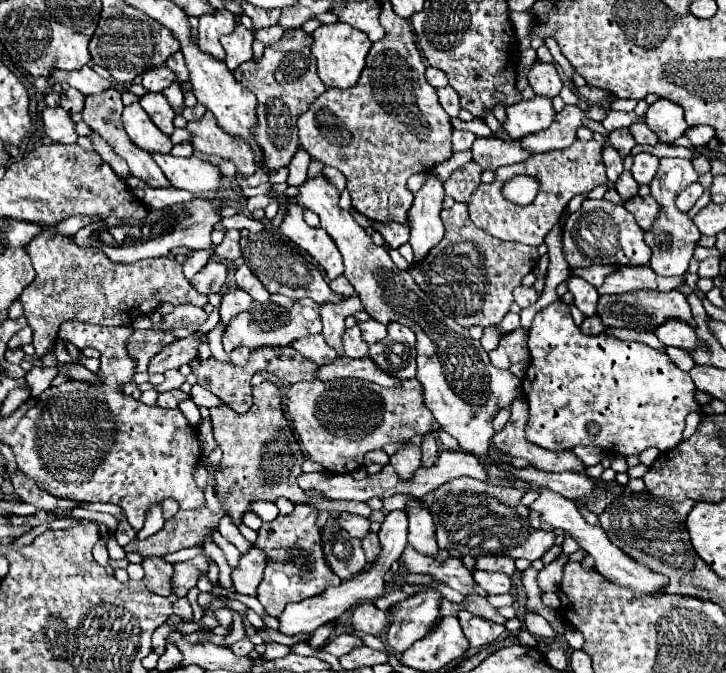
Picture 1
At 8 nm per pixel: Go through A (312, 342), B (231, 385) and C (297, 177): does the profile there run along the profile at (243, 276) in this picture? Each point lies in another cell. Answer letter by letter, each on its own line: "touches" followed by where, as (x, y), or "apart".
A: apart
B: apart
C: apart

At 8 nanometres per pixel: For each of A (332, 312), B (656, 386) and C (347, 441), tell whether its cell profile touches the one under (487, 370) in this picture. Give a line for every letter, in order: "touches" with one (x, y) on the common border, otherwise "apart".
A: touches (360, 300)
B: touches (521, 386)
C: touches (425, 404)

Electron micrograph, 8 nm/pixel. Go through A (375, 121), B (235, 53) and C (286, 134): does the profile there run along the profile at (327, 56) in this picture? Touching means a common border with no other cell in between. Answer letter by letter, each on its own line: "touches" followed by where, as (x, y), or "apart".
A: touches (359, 74)
B: apart
C: touches (316, 63)

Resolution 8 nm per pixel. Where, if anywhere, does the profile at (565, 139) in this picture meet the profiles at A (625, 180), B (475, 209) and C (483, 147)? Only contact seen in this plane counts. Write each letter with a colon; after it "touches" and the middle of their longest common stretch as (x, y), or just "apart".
A: apart
B: touches (554, 149)
C: touches (523, 148)

